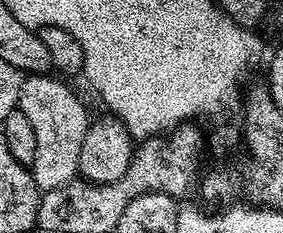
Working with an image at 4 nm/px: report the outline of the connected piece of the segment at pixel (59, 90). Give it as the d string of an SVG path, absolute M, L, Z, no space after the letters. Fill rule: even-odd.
M31 73L21 85L18 108L29 117L37 137L37 155L29 167L40 192L52 191L72 182L79 175L81 141L85 141L89 118L82 101L51 73Z

